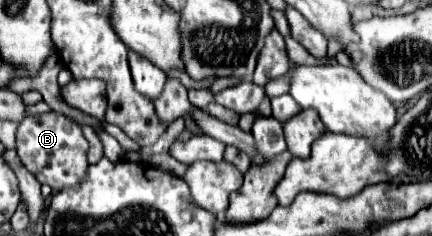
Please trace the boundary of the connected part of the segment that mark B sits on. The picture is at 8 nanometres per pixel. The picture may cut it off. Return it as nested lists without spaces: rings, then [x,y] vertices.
[[[46,112],[26,116],[16,132],[16,150],[18,158],[36,176],[36,180],[40,184],[48,184],[54,192],[84,182],[84,176],[88,174],[88,140],[84,138],[80,124],[64,114]]]

